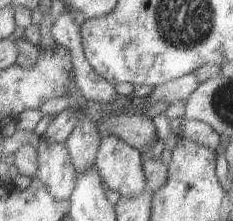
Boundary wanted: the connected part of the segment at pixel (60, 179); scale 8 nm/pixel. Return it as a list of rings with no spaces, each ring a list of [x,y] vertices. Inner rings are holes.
[[[46,135],[36,139],[40,152],[40,177],[49,190],[61,198],[70,200],[76,188],[76,167],[72,163],[67,142],[49,142]]]

